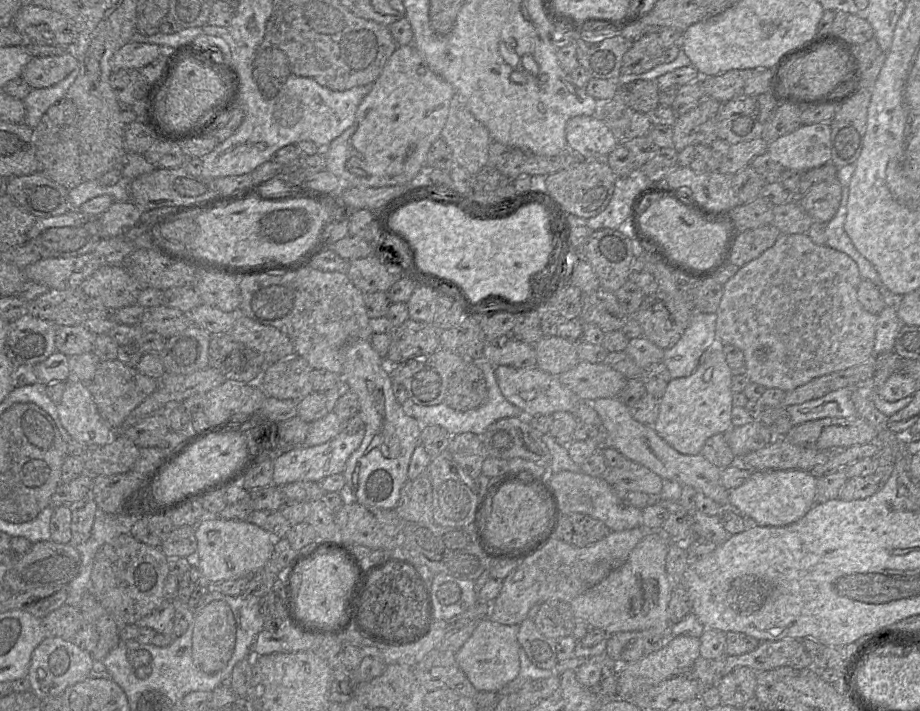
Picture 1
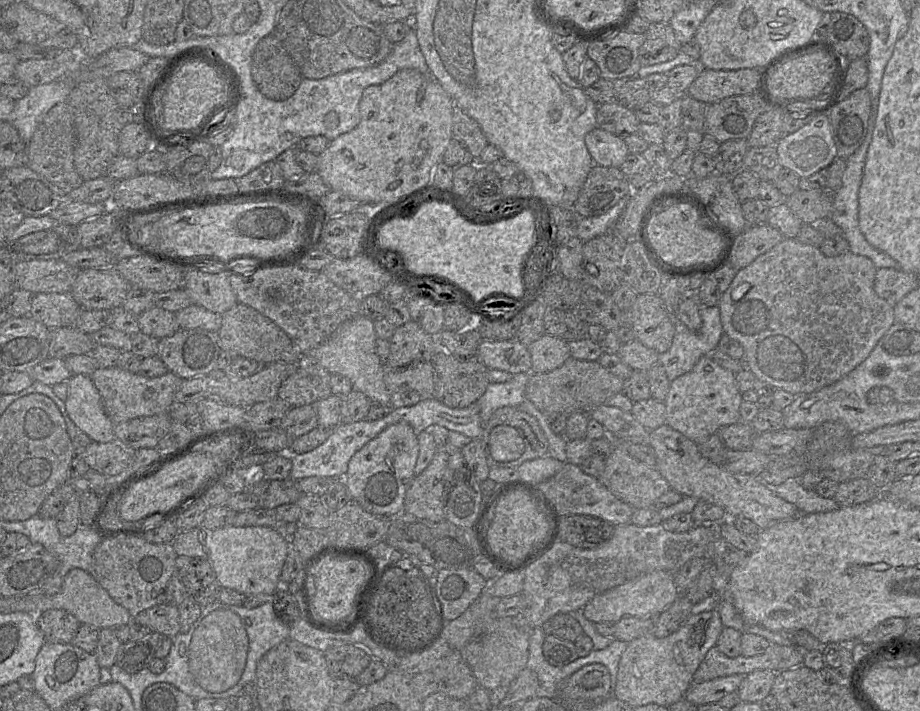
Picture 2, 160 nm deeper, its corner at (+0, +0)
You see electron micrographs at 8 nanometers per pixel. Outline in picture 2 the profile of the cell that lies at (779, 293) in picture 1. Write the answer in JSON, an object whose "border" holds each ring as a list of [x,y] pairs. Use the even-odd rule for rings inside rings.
{"border":[[[785,237],[773,248],[758,256],[748,266],[737,270],[732,283],[722,294],[719,303],[723,331],[743,347],[746,368],[752,371],[758,380],[771,385],[775,389],[783,389],[795,396],[811,394],[838,382],[863,363],[896,322],[894,305],[881,298],[874,289],[876,271],[877,268],[873,261],[864,255],[848,251],[838,256],[829,257],[824,255],[817,246],[802,243],[797,238]]]}

